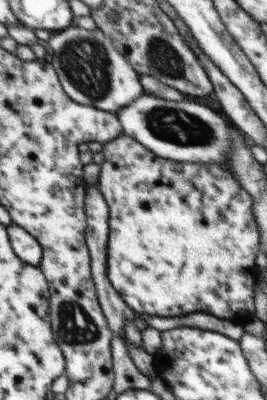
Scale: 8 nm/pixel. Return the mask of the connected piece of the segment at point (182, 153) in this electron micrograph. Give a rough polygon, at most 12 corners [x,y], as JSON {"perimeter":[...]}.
{"perimeter":[[151,93],[118,111],[159,157],[232,171],[229,123]]}

